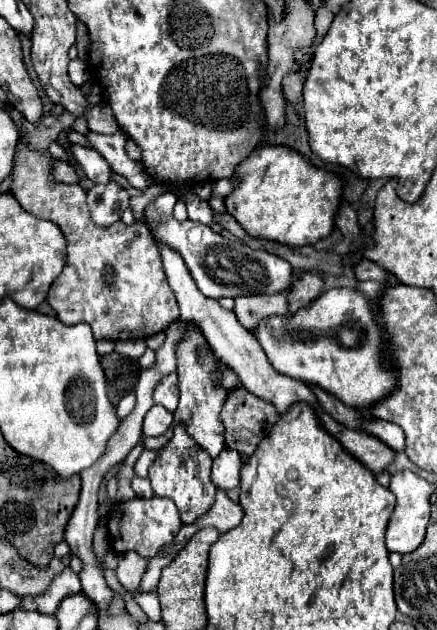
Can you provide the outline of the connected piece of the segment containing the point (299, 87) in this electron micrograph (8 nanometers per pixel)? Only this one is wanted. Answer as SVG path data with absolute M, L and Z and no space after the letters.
M295 72L295 74L291 74L291 76L287 76L283 80L283 92L285 92L285 96L287 96L289 102L293 102L293 104L299 102L301 92L303 92L305 76L307 76L307 72Z

